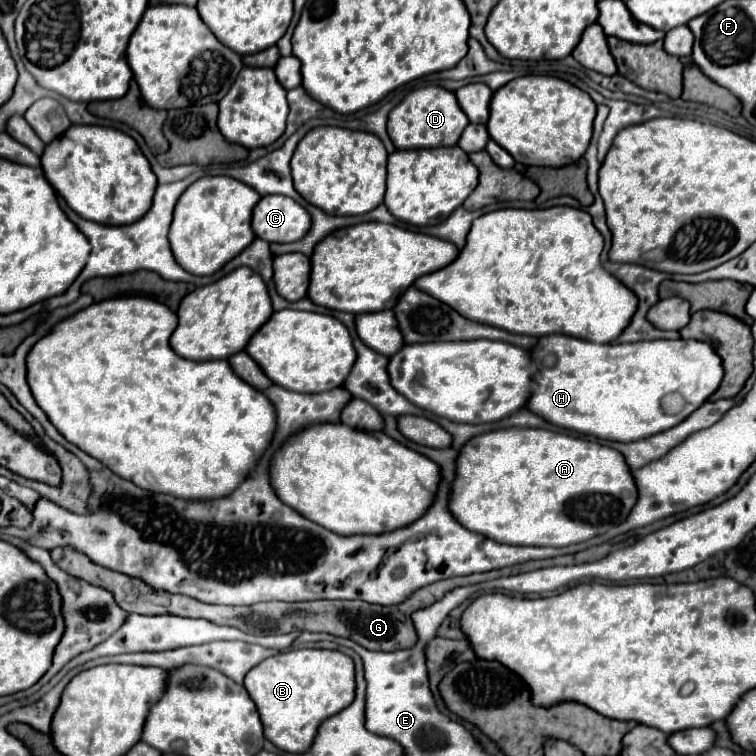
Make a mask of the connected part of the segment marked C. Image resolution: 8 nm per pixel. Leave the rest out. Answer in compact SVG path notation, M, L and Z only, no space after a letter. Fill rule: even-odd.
M266 195L252 211L252 229L270 243L280 243L280 239L298 241L310 229L310 215L286 195Z

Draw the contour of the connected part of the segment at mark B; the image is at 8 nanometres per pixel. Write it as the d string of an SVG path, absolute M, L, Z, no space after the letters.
M296 649L280 651L250 669L244 677L264 725L264 737L280 751L304 753L310 749L320 721L346 709L354 697L354 663L340 651Z

